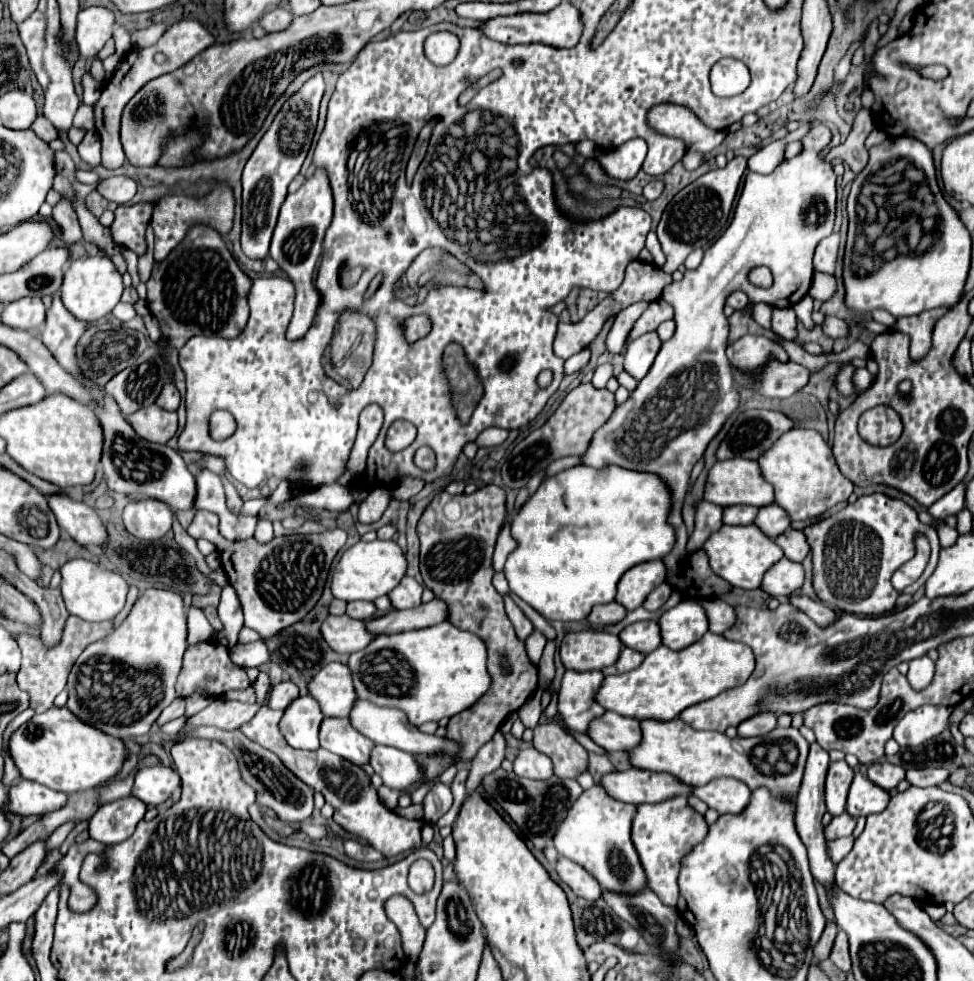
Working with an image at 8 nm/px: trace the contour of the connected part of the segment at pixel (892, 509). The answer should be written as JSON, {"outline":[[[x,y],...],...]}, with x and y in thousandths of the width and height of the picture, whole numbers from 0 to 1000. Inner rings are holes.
{"outline":[[[909,504],[884,506],[878,514],[872,514],[868,520],[855,524],[853,528],[841,530],[839,534],[826,538],[824,542],[826,542],[833,563],[835,563],[835,599],[839,603],[841,612],[851,618],[857,618],[866,624],[878,626],[878,628],[905,628],[905,626],[911,626],[913,622],[917,622],[919,612],[923,610],[925,603],[921,603],[915,597],[915,587],[923,577],[927,577],[929,573],[933,573],[939,567],[939,546],[941,544],[952,546],[952,550],[956,555],[956,569],[954,569],[954,575],[952,575],[950,583],[946,585],[946,589],[935,597],[937,603],[941,603],[941,599],[948,597],[952,593],[952,589],[958,585],[958,581],[962,577],[964,561],[966,561],[962,542],[958,538],[954,538],[952,534],[946,534],[941,530],[939,520],[933,518],[929,512],[915,510]]]}

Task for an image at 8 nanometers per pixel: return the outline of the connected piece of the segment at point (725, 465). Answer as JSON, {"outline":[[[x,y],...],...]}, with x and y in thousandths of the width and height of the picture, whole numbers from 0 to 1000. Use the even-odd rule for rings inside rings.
{"outline":[[[740,469],[728,481],[724,510],[742,518],[753,514],[790,516],[794,514],[794,495],[781,487],[775,469]]]}

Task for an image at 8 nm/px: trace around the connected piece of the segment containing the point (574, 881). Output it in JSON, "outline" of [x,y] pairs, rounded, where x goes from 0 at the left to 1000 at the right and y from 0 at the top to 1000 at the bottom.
{"outline":[[[574,875],[572,891],[592,913],[601,917],[615,917],[619,913],[615,899],[609,893],[605,893],[603,887],[599,887],[599,883],[592,883],[582,875]]]}

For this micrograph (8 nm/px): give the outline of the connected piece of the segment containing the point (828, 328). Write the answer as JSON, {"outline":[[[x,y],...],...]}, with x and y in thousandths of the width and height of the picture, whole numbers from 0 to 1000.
{"outline":[[[849,322],[849,326],[845,328],[843,334],[845,334],[845,338],[847,338],[849,343],[853,343],[853,345],[866,345],[866,343],[870,343],[872,336],[874,336],[868,326],[857,324],[857,322]]]}

